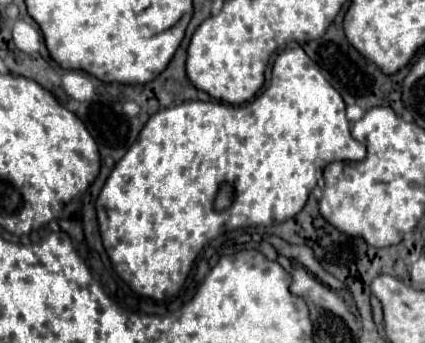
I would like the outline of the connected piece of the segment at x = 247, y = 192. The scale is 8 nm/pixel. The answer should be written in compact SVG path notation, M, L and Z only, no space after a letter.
M290 48L276 56L268 88L246 104L192 100L150 116L96 200L102 242L116 274L136 294L166 300L178 294L196 256L216 236L250 224L270 226L296 216L324 166L336 160L364 160L366 156L364 144L350 134L344 108L342 96L322 76L318 64L302 48Z

